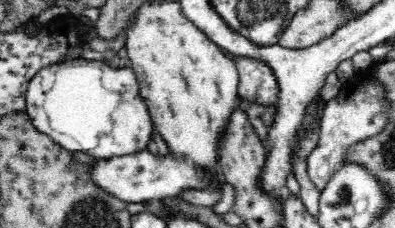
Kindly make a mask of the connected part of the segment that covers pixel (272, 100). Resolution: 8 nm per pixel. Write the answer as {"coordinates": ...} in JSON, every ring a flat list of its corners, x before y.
{"coordinates":[[234,57,239,72,237,100,273,110,278,104,279,88,267,64,249,58]]}

